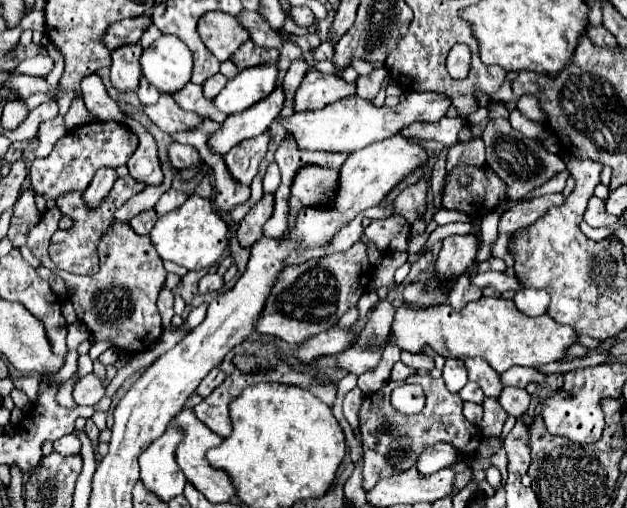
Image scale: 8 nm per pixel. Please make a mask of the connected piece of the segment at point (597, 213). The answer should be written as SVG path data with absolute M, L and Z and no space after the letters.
M592 196L588 201L585 211L585 223L591 227L611 227L611 223L607 223L607 199L601 200L596 196Z

